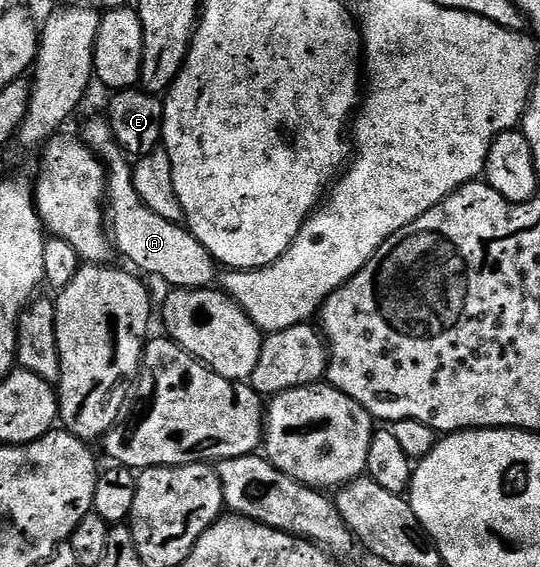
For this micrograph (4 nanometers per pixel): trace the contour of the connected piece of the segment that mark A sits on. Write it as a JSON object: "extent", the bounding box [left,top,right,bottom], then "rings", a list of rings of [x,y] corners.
{"extent":[81,117,217,289],"rings":[[[95,117],[83,125],[81,140],[93,153],[99,154],[107,171],[105,201],[105,228],[111,238],[114,252],[136,265],[134,268],[148,278],[160,277],[167,287],[176,289],[206,289],[214,286],[217,263],[209,251],[182,224],[153,215],[135,190],[133,165],[121,146],[115,142],[110,121]]]}

